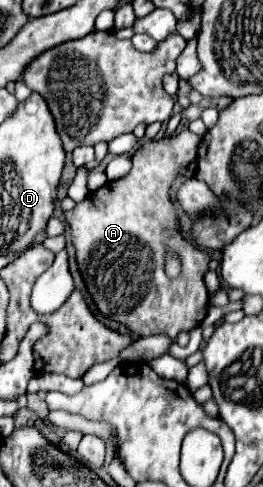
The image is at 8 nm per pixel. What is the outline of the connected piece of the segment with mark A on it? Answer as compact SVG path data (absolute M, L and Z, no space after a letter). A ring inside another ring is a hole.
M188 129L166 139L144 139L144 143L132 155L132 169L128 175L118 181L108 181L98 191L89 193L82 203L76 203L74 209L64 211L64 219L70 225L72 243L76 249L76 263L86 289L94 299L94 305L104 317L126 325L140 337L160 333L176 341L178 333L198 327L208 311L204 273L208 271L210 257L182 237L176 211L170 201L170 185L180 175L180 169L196 159L198 143L200 137ZM166 251L174 251L182 263L182 271L176 279L170 279L164 273Z

